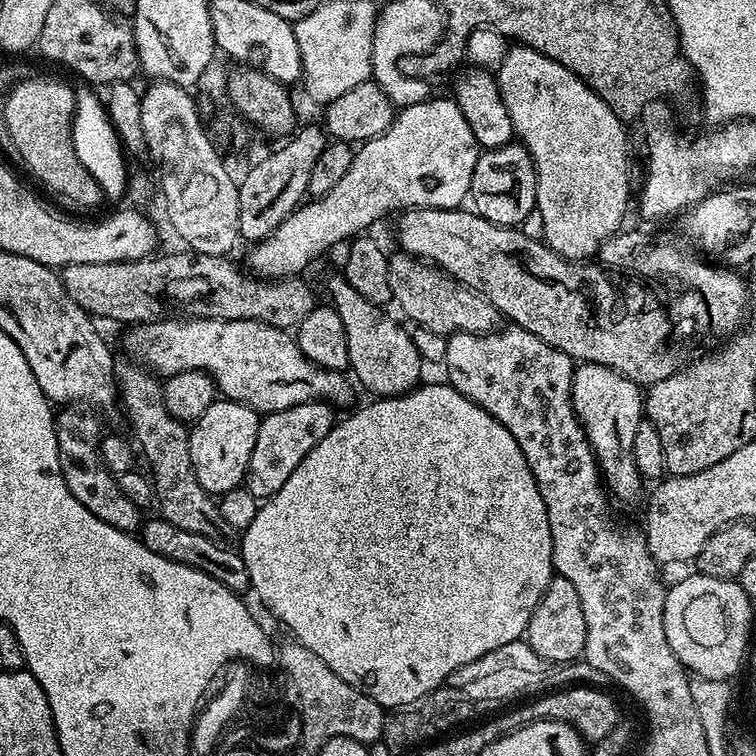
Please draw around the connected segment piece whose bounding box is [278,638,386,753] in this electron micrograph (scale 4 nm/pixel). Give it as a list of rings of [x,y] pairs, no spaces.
[[[294,638],[289,639],[289,644],[279,645],[278,668],[286,677],[290,691],[295,696],[295,704],[300,708],[300,723],[304,726],[302,735],[307,739],[309,750],[319,753],[326,741],[339,736],[349,736],[366,745],[377,743],[383,737],[386,709],[374,702],[374,698],[352,688],[350,682],[342,682],[342,678],[338,678],[338,674],[334,674],[334,670],[330,670],[330,666],[326,666],[326,662],[318,658],[318,654],[314,654],[314,650],[306,650],[306,646],[302,646]]]

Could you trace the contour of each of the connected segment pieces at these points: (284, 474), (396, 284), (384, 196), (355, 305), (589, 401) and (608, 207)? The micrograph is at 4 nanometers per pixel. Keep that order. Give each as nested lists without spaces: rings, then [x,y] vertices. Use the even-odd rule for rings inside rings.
[[[322,399],[306,401],[290,409],[265,415],[258,426],[258,438],[254,442],[254,454],[250,454],[250,466],[246,477],[246,486],[257,502],[269,500],[282,486],[286,478],[298,470],[302,458],[330,434],[338,422],[337,409]]]
[[[397,251],[389,255],[388,269],[392,300],[413,320],[413,325],[445,338],[454,332],[483,334],[497,331],[502,317],[494,305],[485,296],[480,296],[465,284],[458,283],[453,276],[448,276],[439,268],[418,260],[407,252]]]
[[[425,98],[416,104],[405,104],[393,115],[392,124],[373,140],[363,141],[355,149],[350,170],[342,174],[338,186],[334,186],[324,196],[318,196],[301,203],[264,240],[253,243],[248,252],[247,267],[255,275],[269,280],[296,278],[307,264],[312,264],[323,252],[331,250],[335,244],[343,245],[353,238],[367,233],[375,220],[383,218],[387,212],[409,208],[454,208],[469,199],[474,178],[474,166],[482,149],[466,122],[466,114],[457,106],[455,99],[431,100]]]
[[[336,274],[328,280],[328,292],[332,295],[331,307],[335,308],[342,326],[346,330],[348,347],[348,368],[360,379],[364,388],[369,388],[376,398],[403,396],[421,383],[420,367],[422,361],[412,341],[411,331],[403,328],[396,320],[384,313],[383,307],[374,302],[366,302],[354,286],[346,282],[342,274]]]
[[[580,366],[572,374],[572,405],[600,465],[607,491],[620,500],[632,500],[640,492],[642,477],[634,466],[634,434],[644,416],[641,385],[613,368]]]
[[[513,43],[507,49],[498,71],[495,73],[495,78],[498,90],[502,94],[502,102],[506,102],[506,114],[510,114],[513,133],[518,137],[519,143],[523,144],[528,151],[532,164],[536,167],[536,212],[538,217],[540,216],[541,226],[544,227],[543,243],[564,260],[591,261],[599,253],[600,247],[610,237],[621,231],[623,224],[620,223],[623,222],[624,215],[628,212],[628,136],[624,133],[625,121],[616,117],[614,110],[610,110],[610,106],[606,106],[606,102],[602,102],[602,98],[598,98],[598,94],[585,80],[578,78],[570,70],[566,70],[566,66],[538,54],[538,50],[527,48],[524,44]]]

